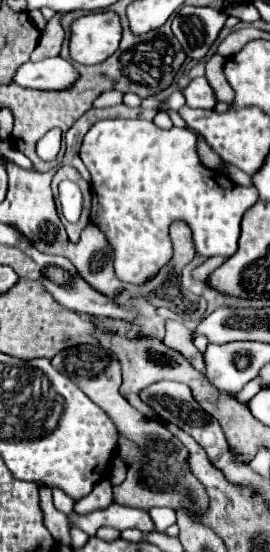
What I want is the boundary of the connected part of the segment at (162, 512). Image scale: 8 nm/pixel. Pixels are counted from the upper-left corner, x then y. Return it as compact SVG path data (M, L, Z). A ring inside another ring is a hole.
M153 507L153 509L149 509L149 517L155 525L155 531L165 531L169 525L173 525L177 521L175 511L169 507Z

